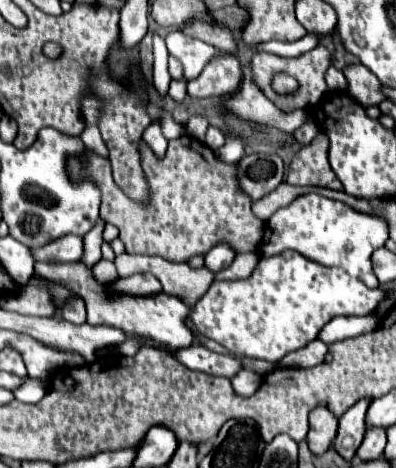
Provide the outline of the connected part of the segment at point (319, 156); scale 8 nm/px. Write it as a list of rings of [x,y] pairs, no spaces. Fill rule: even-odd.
[[[320,132],[295,155],[288,168],[286,181],[295,186],[324,186],[330,190],[342,190],[342,184],[328,162],[328,146],[330,142],[326,132]]]

